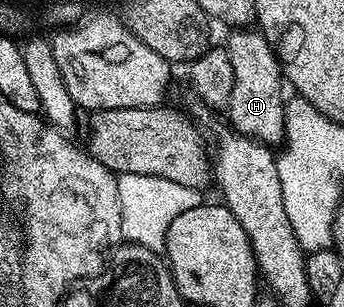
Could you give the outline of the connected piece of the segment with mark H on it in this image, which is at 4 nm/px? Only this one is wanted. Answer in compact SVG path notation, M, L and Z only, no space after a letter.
M237 28L224 43L231 56L231 68L235 68L235 88L231 88L231 100L227 107L228 125L239 134L246 134L258 142L280 143L285 137L286 95L281 95L283 75L281 63L273 53L273 43L265 39L257 28Z

